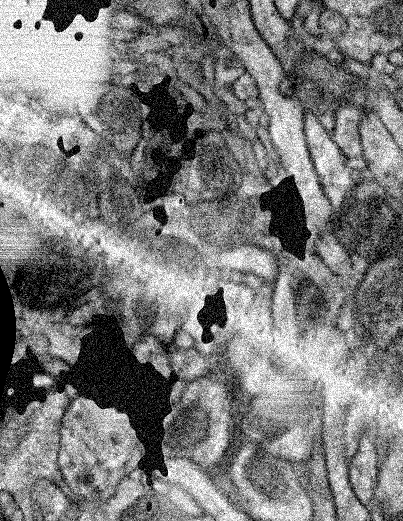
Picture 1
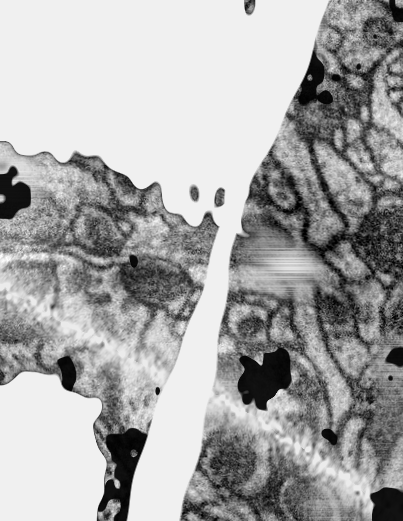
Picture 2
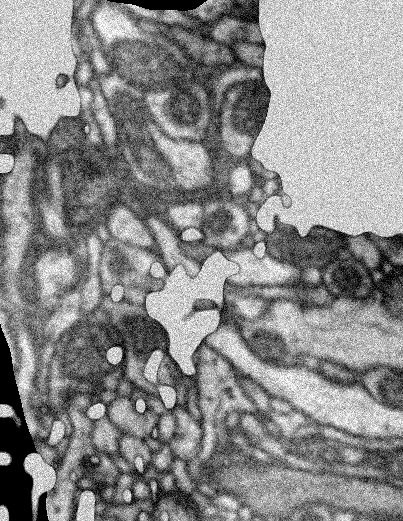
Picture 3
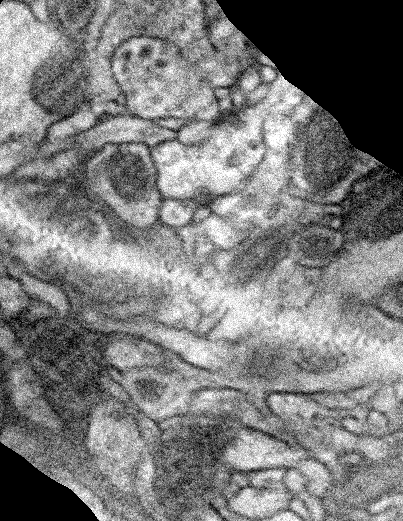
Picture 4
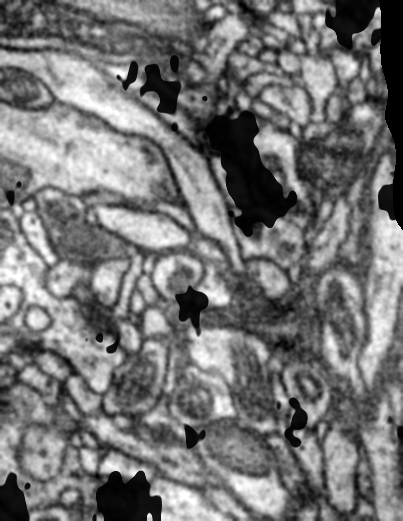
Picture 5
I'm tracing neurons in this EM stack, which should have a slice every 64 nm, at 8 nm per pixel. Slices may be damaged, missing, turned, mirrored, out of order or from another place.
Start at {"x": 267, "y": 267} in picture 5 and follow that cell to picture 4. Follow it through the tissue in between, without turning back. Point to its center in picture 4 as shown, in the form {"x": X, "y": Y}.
{"x": 129, "y": 353}

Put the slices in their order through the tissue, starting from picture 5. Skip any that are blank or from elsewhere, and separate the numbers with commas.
5, 3, 4, 2, 1

